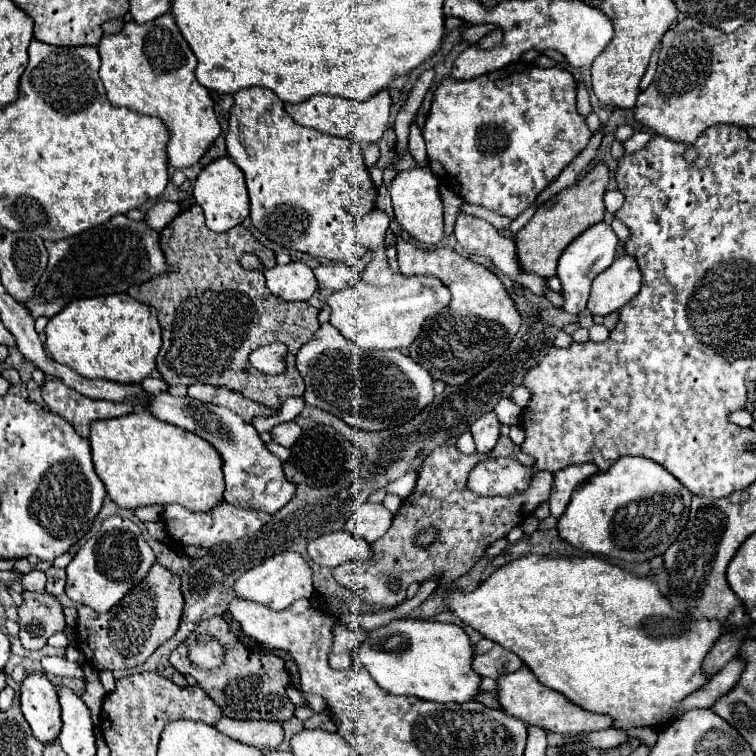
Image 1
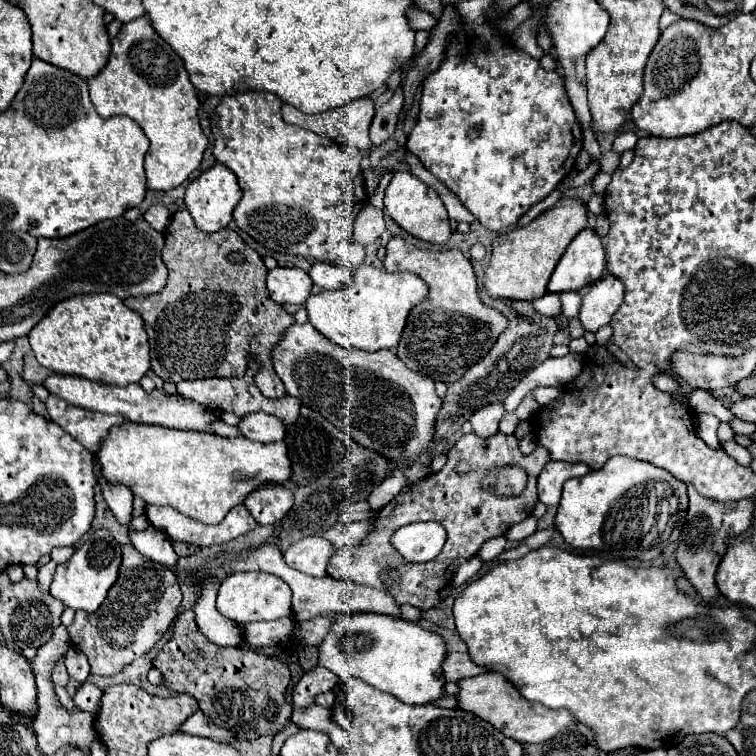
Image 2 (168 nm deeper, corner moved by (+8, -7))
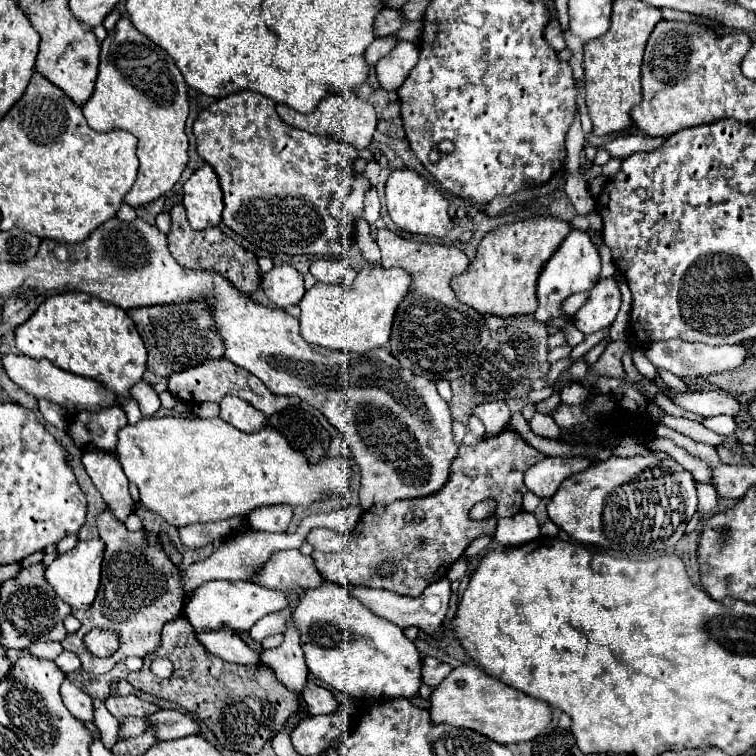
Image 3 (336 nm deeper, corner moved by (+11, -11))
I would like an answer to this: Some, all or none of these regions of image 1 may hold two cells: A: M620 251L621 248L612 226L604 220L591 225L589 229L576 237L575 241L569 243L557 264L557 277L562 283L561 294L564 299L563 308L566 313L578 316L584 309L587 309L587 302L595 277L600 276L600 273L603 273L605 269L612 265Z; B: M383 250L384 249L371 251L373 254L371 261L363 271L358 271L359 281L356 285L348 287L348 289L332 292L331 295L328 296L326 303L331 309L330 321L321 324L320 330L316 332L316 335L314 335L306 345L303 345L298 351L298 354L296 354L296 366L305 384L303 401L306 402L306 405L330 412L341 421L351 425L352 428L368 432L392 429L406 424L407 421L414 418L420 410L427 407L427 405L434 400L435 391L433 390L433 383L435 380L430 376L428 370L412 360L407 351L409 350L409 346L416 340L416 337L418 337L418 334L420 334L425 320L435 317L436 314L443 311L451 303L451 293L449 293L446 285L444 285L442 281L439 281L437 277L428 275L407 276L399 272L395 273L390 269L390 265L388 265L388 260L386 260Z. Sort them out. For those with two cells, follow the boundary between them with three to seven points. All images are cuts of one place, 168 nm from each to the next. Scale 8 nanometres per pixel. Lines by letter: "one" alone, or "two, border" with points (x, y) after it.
A: one
B: two, border (328, 322), (359, 348), (399, 349), (406, 352)

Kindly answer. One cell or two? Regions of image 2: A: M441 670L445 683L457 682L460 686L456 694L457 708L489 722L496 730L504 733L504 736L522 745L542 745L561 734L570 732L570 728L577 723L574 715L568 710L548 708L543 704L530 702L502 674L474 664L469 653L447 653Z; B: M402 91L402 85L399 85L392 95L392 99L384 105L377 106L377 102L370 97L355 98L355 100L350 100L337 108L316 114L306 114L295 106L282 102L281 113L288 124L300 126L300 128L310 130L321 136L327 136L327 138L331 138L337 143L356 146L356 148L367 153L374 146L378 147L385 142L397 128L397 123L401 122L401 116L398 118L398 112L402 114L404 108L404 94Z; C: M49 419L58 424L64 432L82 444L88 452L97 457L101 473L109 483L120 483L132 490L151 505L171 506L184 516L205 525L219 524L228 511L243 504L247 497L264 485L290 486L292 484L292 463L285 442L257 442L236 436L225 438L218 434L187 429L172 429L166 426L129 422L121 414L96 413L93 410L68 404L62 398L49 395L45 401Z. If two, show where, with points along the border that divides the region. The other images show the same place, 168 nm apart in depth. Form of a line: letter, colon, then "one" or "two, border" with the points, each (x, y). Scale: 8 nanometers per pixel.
A: two, border (489, 671), (461, 678), (457, 682)
B: two, border (376, 105), (369, 129), (370, 140), (374, 145)
C: two, border (126, 420), (115, 425), (107, 433), (95, 455)

